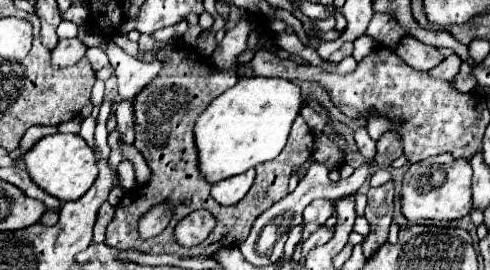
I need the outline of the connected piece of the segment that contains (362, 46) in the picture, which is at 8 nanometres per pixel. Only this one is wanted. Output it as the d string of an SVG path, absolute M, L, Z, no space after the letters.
M366 35L361 37L361 40L355 40L353 42L354 50L352 56L355 58L357 62L360 62L364 57L366 57L372 50L375 50L377 47L377 42Z

